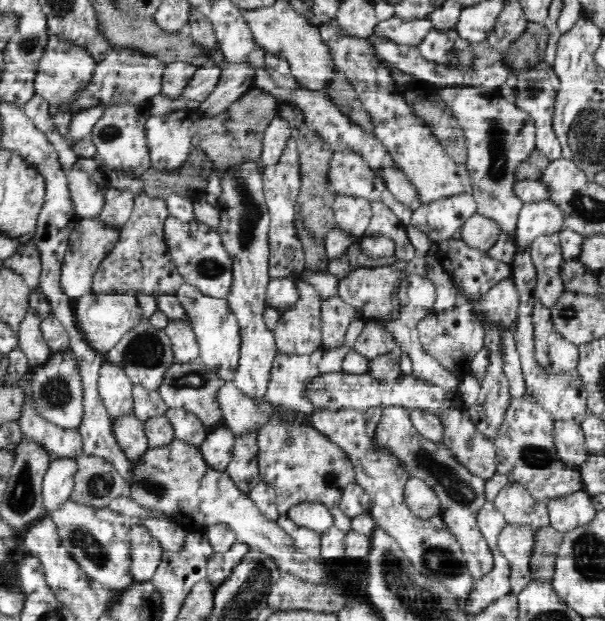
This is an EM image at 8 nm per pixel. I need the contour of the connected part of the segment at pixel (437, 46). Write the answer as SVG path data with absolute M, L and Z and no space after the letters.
M431 28L417 47L427 60L459 64L468 63L468 46L454 28L444 31Z

